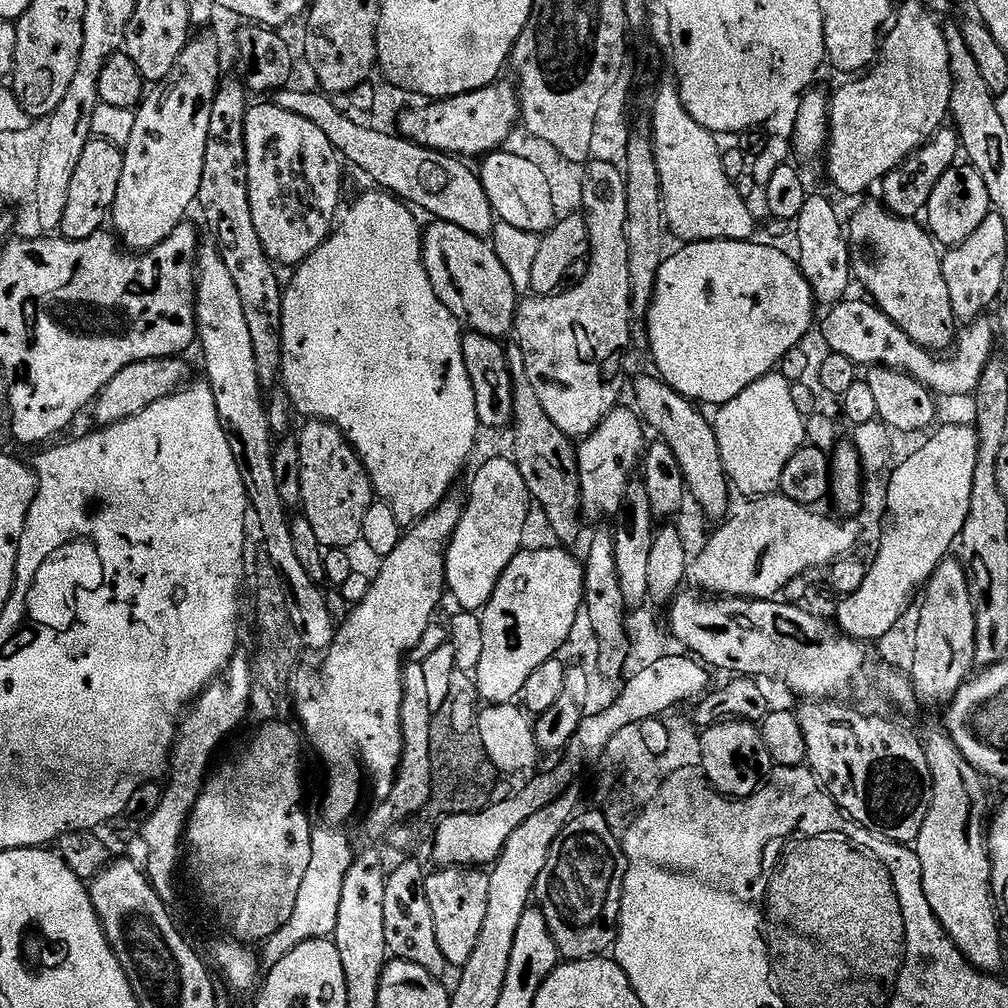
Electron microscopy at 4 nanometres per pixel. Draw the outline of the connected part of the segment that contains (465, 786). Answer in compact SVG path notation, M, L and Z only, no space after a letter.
M459 670L450 678L450 694L446 694L446 702L434 713L430 726L430 762L432 763L431 799L441 808L441 813L478 812L489 803L488 795L492 792L492 783L496 780L497 765L485 748L480 733L478 719L478 693L471 675Z

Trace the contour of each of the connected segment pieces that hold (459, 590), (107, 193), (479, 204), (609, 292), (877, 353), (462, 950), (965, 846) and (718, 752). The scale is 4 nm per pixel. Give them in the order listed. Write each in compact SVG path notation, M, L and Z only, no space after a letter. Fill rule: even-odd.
M498 456L475 469L465 508L448 544L445 583L465 611L481 611L496 589L506 566L521 551L532 499L511 457Z
M99 138L88 141L86 150L82 150L78 170L74 170L74 178L70 181L70 199L66 201L66 214L62 214L58 229L63 239L90 238L105 227L114 206L114 198L118 194L118 182L122 182L123 165L124 154L121 145L111 144L109 140Z
M277 89L272 100L280 108L290 110L318 126L341 157L350 166L352 164L370 176L379 189L390 191L405 203L430 213L431 217L453 222L475 236L486 238L493 233L496 219L489 196L477 171L468 168L463 159L424 148L391 131L383 131L367 123L360 124L352 120L351 115L336 108L327 93L318 90L310 93Z
M592 160L583 182L582 210L590 230L587 274L580 284L553 295L523 297L517 303L514 325L541 405L550 420L571 438L588 436L619 405L624 360L634 327L626 240L628 190L623 169Z
M845 298L839 304L827 309L828 317L824 320L824 340L831 351L845 355L857 366L880 365L896 368L912 376L935 394L941 396L971 397L979 386L983 371L988 361L994 356L994 328L987 319L977 318L959 333L950 354L940 355L916 345L906 333L888 317L881 308L864 300ZM952 355L952 356L950 356ZM945 359L945 360L943 360Z
M440 866L435 869L437 872L429 871L424 878L424 889L426 898L430 901L430 910L434 914L434 934L438 934L438 946L442 946L442 954L448 960L449 965L463 966L470 958L470 953L474 950L474 945L478 943L478 933L482 930L482 921L486 918L486 898L490 898L490 882L488 872L476 866Z
M947 731L926 736L924 753L930 766L932 787L928 812L914 851L922 866L922 888L944 932L965 958L981 972L999 973L1004 964L1001 917L992 894L992 858L986 843L986 816L980 805L981 773L958 750Z
M724 719L700 732L700 762L704 779L725 798L748 797L772 775L774 765L763 731L744 719Z

